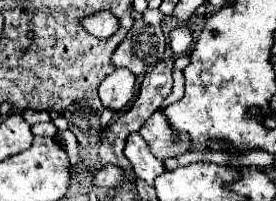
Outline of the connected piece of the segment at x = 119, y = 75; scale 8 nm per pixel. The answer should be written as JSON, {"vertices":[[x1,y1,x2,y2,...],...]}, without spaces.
{"vertices":[[116,68,100,84,100,100,106,108,122,110,134,96,134,74,126,68]]}

